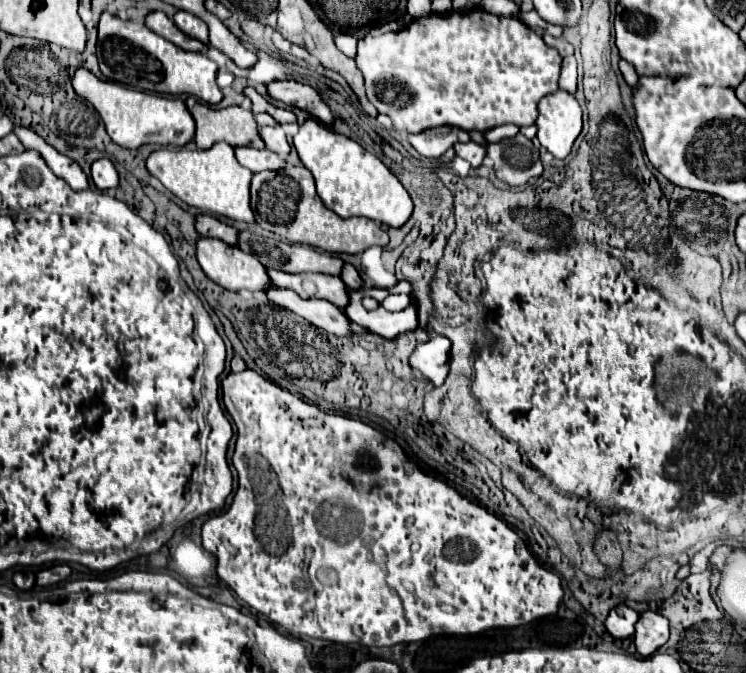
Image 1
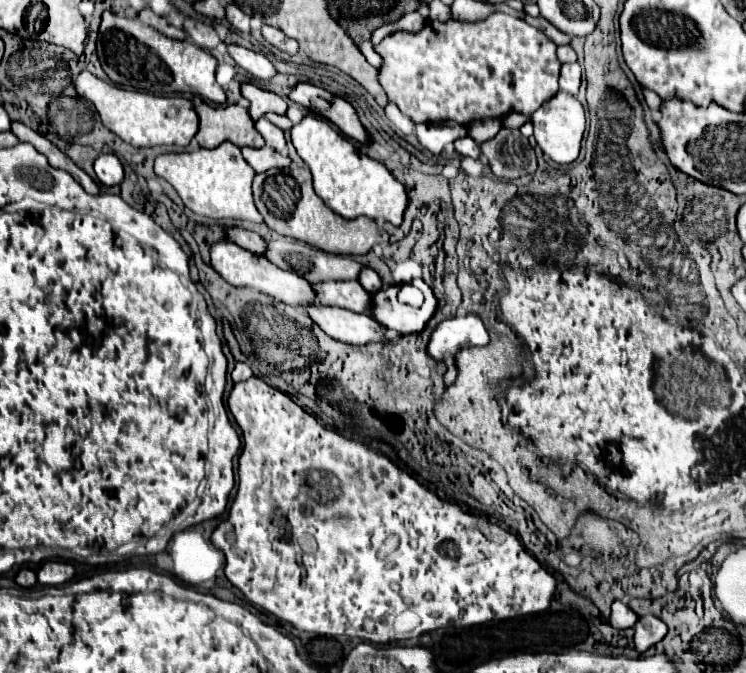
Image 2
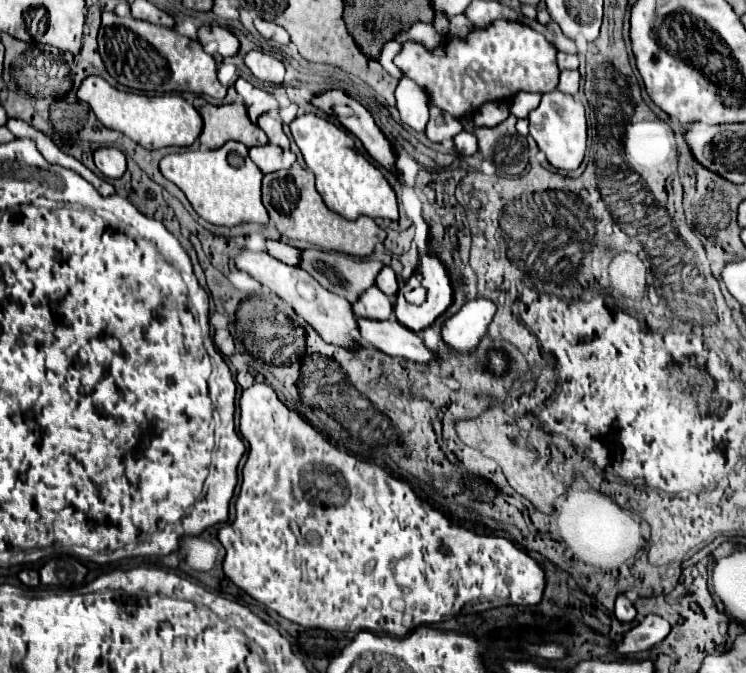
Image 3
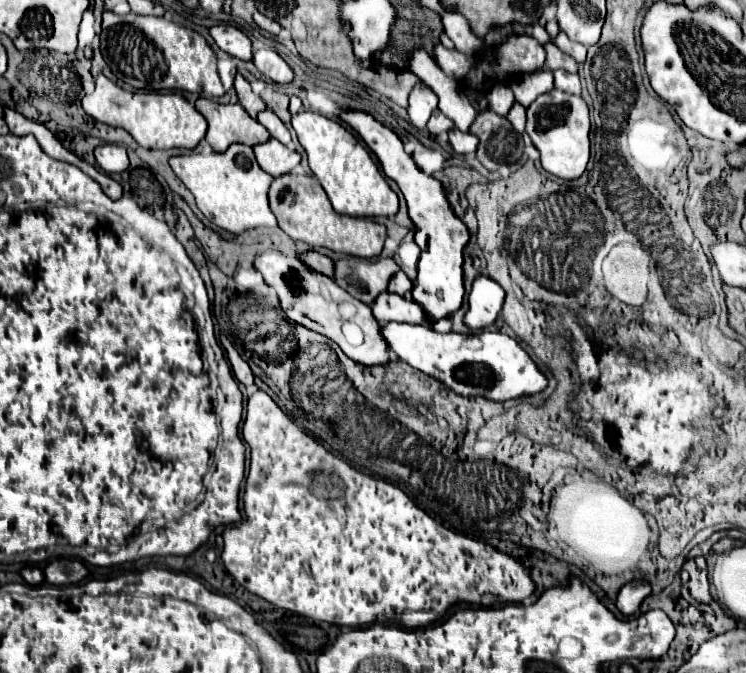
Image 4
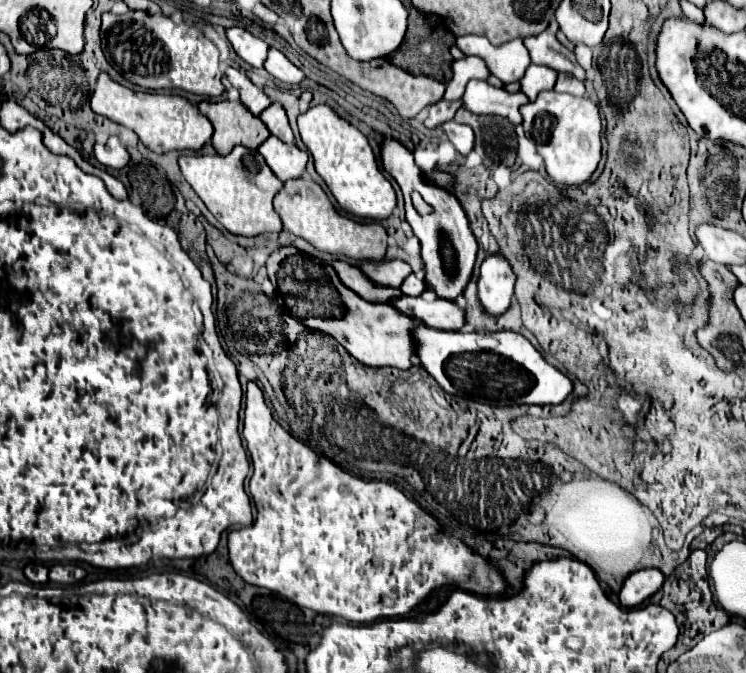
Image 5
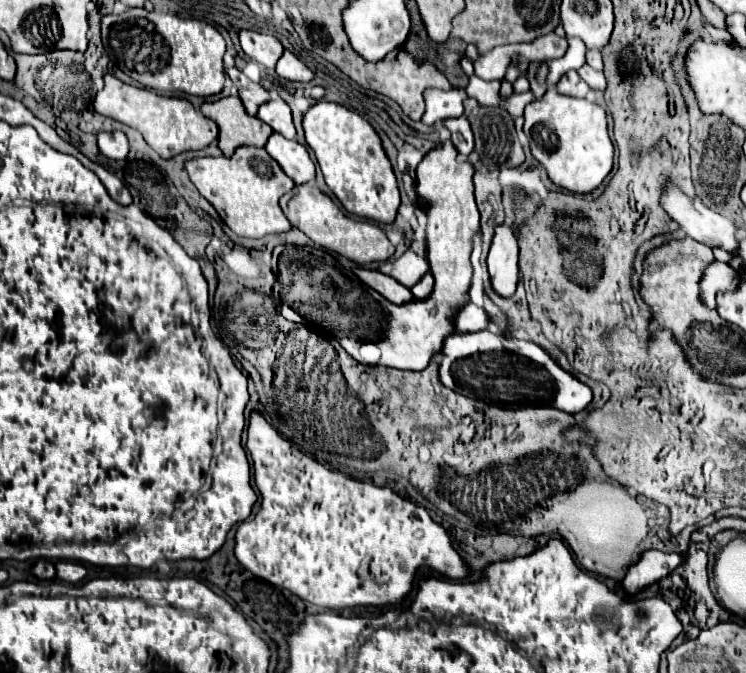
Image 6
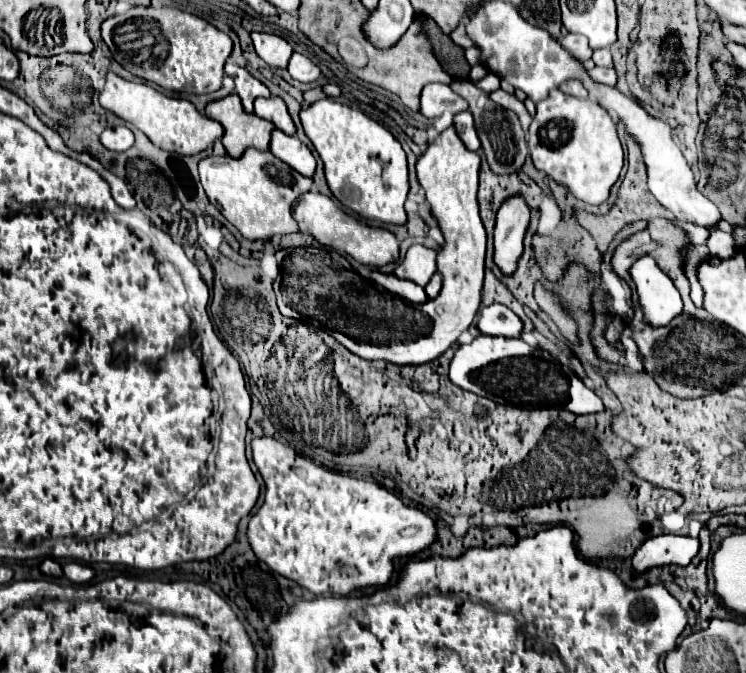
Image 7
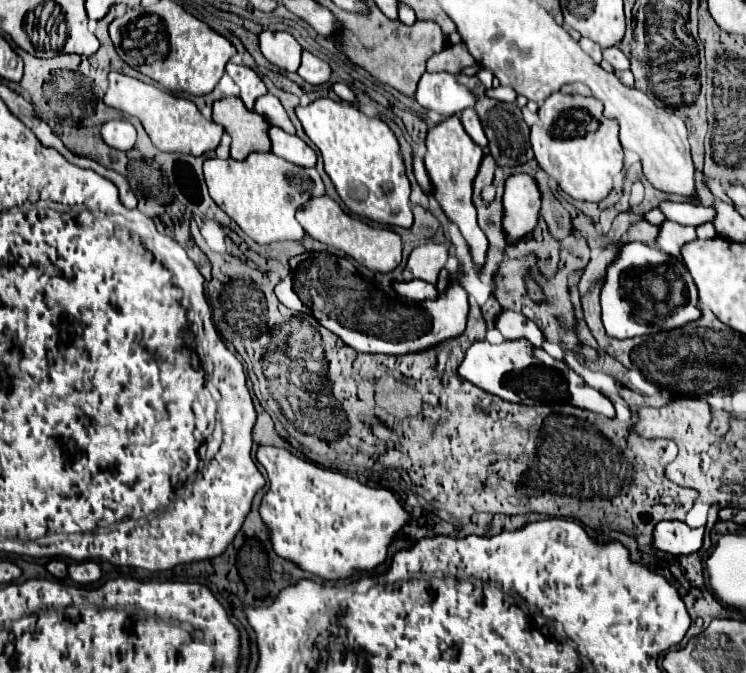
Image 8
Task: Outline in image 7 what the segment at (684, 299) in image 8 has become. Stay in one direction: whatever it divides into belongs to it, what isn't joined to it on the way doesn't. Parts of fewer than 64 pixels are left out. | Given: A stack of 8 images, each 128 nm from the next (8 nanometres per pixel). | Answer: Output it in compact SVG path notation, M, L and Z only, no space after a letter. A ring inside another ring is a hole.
M642 256L628 270L642 306L644 322L652 328L666 326L682 312L682 298L674 282L658 268L652 256Z

